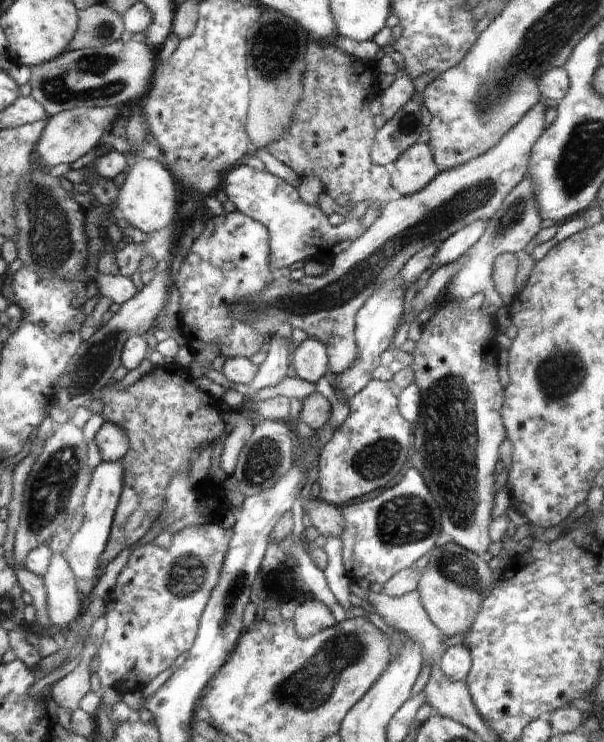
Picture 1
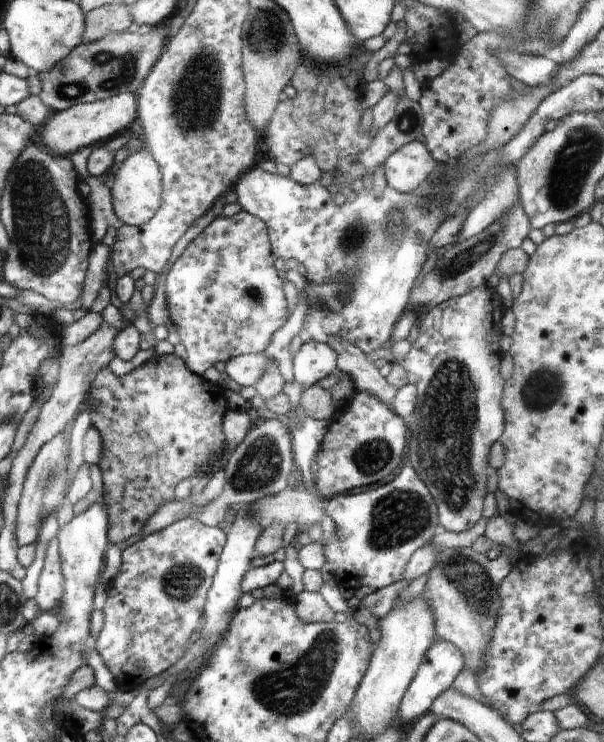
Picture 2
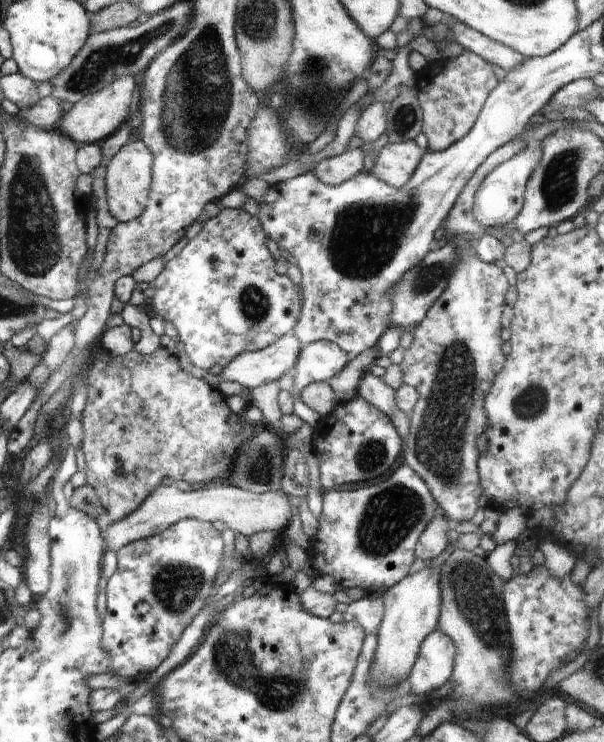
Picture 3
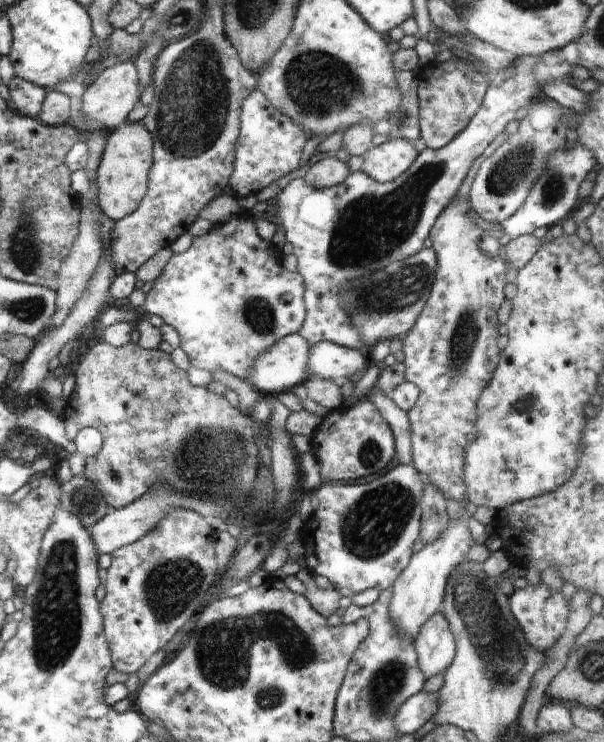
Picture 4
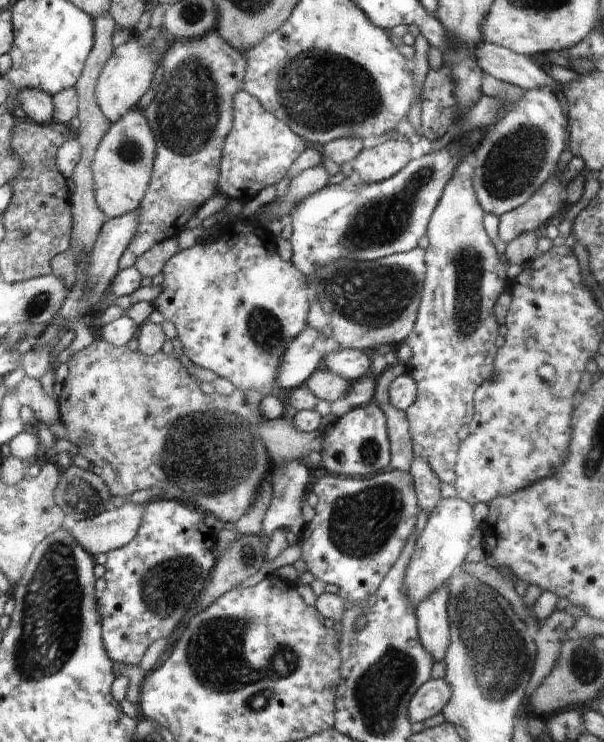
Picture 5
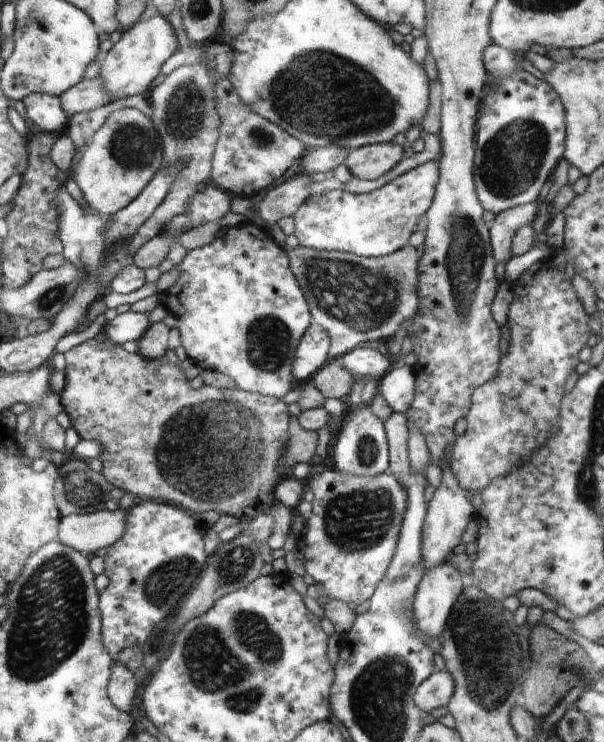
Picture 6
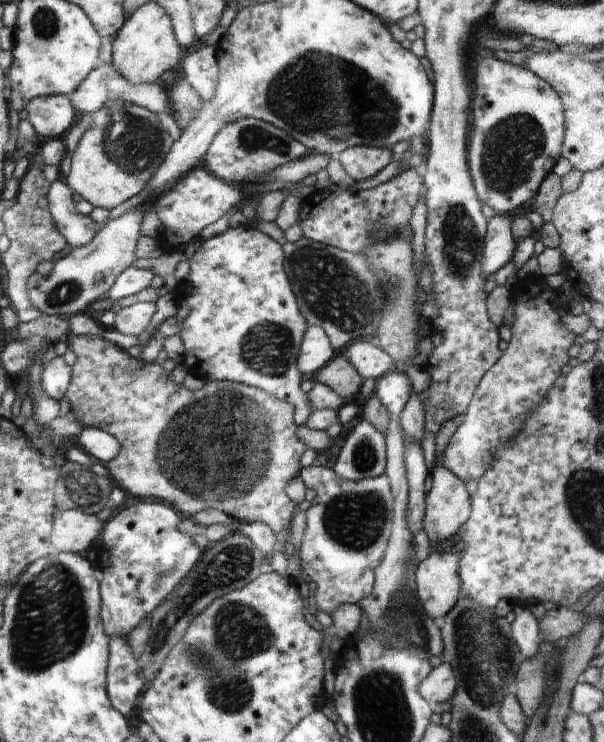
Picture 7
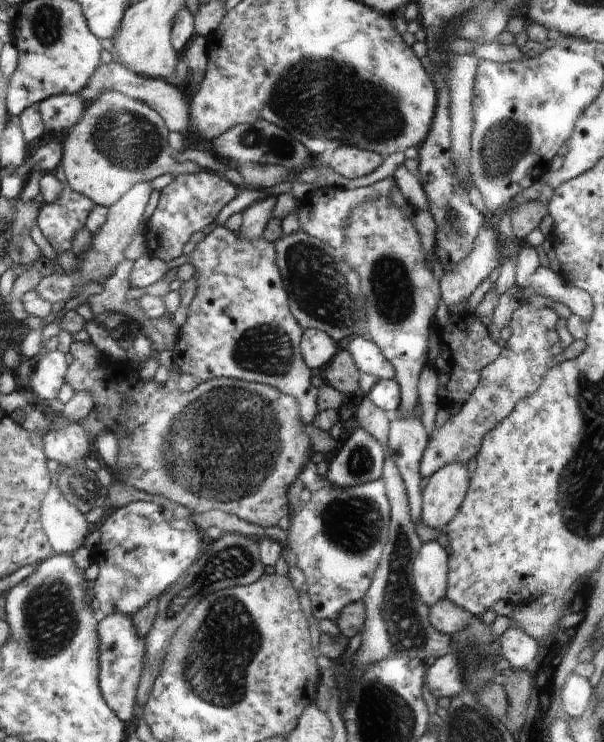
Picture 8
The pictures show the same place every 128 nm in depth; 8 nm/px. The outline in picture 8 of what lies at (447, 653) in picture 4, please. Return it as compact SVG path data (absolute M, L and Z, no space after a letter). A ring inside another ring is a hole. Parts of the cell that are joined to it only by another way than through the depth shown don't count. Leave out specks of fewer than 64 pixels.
M436 541L422 543L413 564L413 582L428 608L447 599L448 555Z

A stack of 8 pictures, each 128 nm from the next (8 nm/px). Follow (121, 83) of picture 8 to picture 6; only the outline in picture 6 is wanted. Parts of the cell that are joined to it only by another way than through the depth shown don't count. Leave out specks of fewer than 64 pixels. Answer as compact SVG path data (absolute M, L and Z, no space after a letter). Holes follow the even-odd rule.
M98 77L94 78L94 80L80 81L59 97L62 103L62 110L70 118L74 114L88 112L100 107L102 98L105 97L105 90L102 90L102 82L100 82L100 77Z

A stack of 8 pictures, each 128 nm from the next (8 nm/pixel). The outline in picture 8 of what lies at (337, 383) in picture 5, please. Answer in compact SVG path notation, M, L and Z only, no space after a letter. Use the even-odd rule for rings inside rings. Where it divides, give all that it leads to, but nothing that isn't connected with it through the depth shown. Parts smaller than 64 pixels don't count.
M347 348L337 352L320 371L324 382L343 394L352 394L359 388L360 373Z

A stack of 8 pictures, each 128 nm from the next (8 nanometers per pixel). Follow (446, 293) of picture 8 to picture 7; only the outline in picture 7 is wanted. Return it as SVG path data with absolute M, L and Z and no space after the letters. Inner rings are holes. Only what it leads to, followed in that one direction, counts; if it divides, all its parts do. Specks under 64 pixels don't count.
M496 214L487 219L486 238L484 238L484 260L482 272L489 275L512 260L515 238L511 232L513 214Z

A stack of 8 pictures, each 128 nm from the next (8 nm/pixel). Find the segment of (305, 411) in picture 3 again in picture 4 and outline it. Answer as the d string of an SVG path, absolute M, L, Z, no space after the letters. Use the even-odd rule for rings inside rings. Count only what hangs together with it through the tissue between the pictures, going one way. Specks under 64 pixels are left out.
M322 341L312 345L306 376L320 376L340 384L369 364L368 352Z

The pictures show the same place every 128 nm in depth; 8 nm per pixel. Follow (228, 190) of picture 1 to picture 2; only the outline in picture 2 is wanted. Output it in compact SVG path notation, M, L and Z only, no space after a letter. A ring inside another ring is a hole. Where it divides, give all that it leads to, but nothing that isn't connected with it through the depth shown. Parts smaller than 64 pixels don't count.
M438 164L438 168L428 181L422 182L412 193L388 191L386 186L382 194L378 194L374 188L366 188L358 183L353 186L349 194L340 195L333 188L322 187L320 182L302 186L290 177L270 175L258 167L249 169L236 182L232 190L238 195L238 203L245 212L260 218L265 223L274 258L280 257L284 261L288 258L298 260L306 267L305 278L310 285L334 283L344 278L349 279L350 283L354 282L349 302L338 313L318 304L306 312L304 324L297 335L302 343L307 341L330 343L335 339L350 342L368 356L372 350L389 346L393 329L406 311L416 278L427 261L430 240L445 218L441 207L432 205L429 210L425 207L425 197L431 192L432 184L440 182L444 166L446 165ZM398 215L407 229L403 235L395 237L389 233L389 225L394 218L398 218Z

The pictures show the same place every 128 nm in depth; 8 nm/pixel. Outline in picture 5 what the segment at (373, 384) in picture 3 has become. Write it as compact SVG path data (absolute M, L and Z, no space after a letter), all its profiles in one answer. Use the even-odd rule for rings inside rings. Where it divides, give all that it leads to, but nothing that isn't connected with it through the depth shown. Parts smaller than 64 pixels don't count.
M391 403L379 406L387 420L391 461L389 467L409 472L414 457L412 437L405 411L394 408Z

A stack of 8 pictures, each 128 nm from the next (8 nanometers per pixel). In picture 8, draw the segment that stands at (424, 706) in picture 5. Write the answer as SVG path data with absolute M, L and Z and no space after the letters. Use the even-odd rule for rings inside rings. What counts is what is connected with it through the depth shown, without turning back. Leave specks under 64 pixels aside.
M454 653L438 657L425 674L424 688L438 700L458 696L464 690L460 668Z

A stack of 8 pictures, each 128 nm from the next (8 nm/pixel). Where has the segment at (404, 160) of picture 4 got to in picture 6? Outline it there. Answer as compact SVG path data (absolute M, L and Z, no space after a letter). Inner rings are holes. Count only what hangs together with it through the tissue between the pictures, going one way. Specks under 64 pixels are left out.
M391 141L364 145L349 151L345 165L357 178L375 180L392 170L404 158L402 147Z

